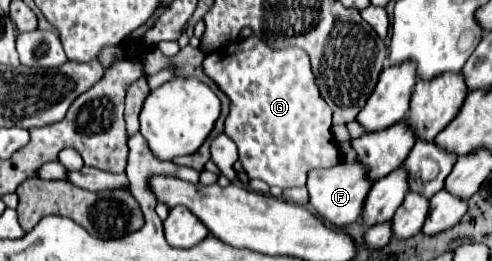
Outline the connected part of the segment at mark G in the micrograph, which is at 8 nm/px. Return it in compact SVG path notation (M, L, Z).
M250 35L206 55L204 71L218 83L218 87L232 101L224 133L236 143L240 163L250 179L260 179L270 185L278 185L280 189L304 187L308 171L326 169L340 163L338 145L330 133L332 111L316 87L306 51L298 47L272 49L256 35Z

